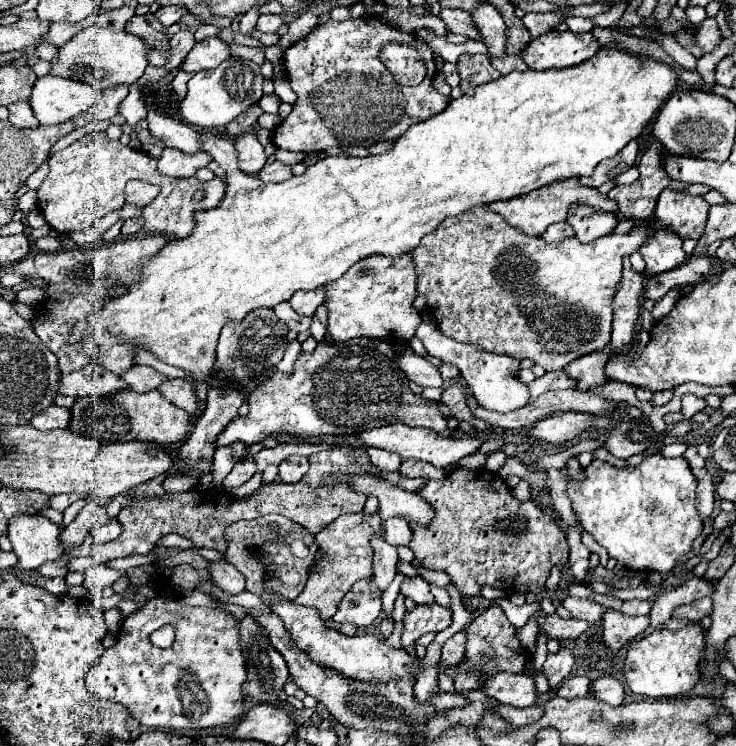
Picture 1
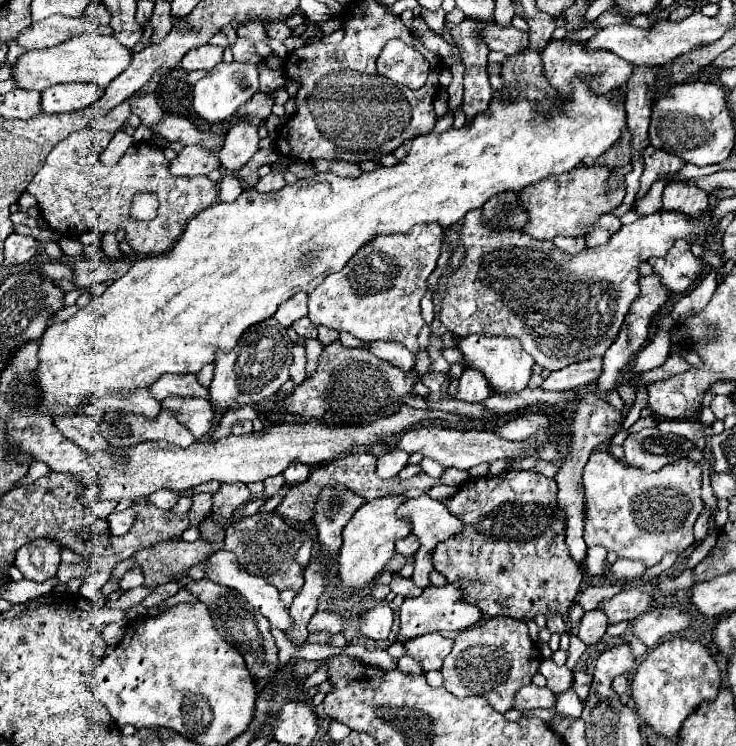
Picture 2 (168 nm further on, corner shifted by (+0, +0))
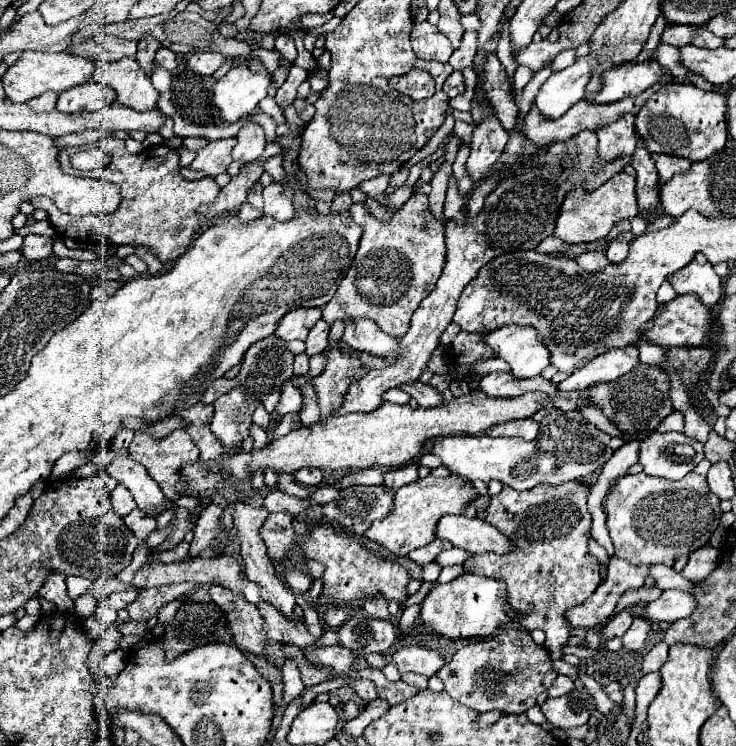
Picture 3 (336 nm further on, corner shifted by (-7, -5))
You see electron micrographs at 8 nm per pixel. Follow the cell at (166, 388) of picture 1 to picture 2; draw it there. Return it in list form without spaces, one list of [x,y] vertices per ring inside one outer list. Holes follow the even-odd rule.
[[[169,397],[161,403],[163,409],[171,409],[177,411],[177,421],[181,421],[191,433],[193,437],[199,441],[203,439],[215,419],[213,407],[207,399],[181,399],[181,397]]]

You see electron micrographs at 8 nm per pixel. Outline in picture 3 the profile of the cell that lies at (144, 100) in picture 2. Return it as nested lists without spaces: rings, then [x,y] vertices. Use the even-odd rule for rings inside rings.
[[[122,58],[114,64],[98,62],[94,80],[112,86],[122,106],[138,112],[158,108],[160,92],[152,86],[150,76],[142,70],[136,58]]]

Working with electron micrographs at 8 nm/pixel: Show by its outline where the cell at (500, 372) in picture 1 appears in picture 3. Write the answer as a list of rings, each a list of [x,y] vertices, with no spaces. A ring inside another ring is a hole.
[[[516,324],[504,326],[486,334],[484,342],[488,348],[494,350],[498,358],[510,364],[510,372],[520,380],[538,376],[550,364],[548,350],[542,346],[536,330],[532,328]]]

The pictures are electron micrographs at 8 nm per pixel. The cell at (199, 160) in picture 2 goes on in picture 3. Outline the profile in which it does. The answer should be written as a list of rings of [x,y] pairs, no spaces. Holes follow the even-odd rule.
[[[224,138],[208,142],[206,148],[202,148],[194,162],[190,164],[192,170],[202,170],[210,178],[226,172],[226,168],[232,164],[232,148],[236,146],[236,138]]]

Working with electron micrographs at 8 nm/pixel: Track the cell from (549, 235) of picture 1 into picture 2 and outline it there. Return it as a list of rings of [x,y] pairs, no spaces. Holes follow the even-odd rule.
[[[555,237],[553,243],[555,243],[557,249],[561,249],[565,253],[571,253],[571,255],[577,255],[577,253],[587,249],[585,237]]]

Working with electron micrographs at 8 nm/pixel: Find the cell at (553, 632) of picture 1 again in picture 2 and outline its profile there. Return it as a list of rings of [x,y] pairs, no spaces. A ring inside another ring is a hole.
[[[591,611],[591,613],[585,613],[585,615],[583,615],[577,637],[579,637],[583,643],[591,645],[591,643],[597,643],[597,641],[603,637],[603,633],[605,633],[607,627],[609,627],[607,615],[605,615],[603,611]]]

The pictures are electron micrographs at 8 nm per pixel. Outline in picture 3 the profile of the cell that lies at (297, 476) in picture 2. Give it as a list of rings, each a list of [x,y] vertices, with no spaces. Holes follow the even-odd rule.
[[[302,468],[296,474],[292,474],[292,478],[302,484],[302,486],[318,486],[322,482],[322,472],[316,468]]]

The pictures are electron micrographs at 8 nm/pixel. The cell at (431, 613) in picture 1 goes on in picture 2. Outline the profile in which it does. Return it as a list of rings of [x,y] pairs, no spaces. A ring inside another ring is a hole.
[[[461,581],[457,583],[447,583],[443,587],[435,587],[429,585],[423,589],[423,593],[419,597],[411,597],[405,599],[401,609],[399,609],[399,641],[407,641],[419,635],[427,635],[427,633],[445,633],[445,631],[463,631],[469,629],[471,625],[475,625],[477,621],[481,621],[483,613],[465,601],[463,593],[461,593]]]

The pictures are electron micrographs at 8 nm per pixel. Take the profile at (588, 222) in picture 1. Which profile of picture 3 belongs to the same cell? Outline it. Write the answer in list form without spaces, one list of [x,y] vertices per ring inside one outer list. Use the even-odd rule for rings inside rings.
[[[622,232],[616,238],[612,238],[608,242],[608,250],[606,250],[608,260],[610,262],[622,262],[628,256],[628,244],[630,244],[632,238],[634,238],[632,232]]]

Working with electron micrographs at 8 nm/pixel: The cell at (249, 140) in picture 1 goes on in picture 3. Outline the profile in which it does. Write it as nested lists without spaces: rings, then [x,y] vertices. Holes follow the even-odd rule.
[[[246,122],[240,128],[236,138],[238,138],[238,144],[232,150],[232,158],[236,162],[248,164],[248,162],[254,162],[262,156],[264,148],[266,148],[266,136],[264,136],[262,126],[258,126],[254,122]]]

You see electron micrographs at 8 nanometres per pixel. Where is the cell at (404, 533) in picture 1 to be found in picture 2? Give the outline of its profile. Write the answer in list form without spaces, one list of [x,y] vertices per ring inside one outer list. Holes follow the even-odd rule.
[[[409,535],[409,537],[405,537],[405,539],[401,539],[401,541],[397,541],[397,553],[401,553],[401,555],[415,555],[419,551],[419,539],[415,537],[415,535]]]

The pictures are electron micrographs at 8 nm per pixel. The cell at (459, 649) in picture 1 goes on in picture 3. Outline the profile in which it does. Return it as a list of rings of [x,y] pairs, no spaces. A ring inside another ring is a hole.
[[[402,646],[392,656],[392,662],[400,672],[418,672],[430,678],[446,664],[446,658],[438,650],[430,650],[424,646]]]

